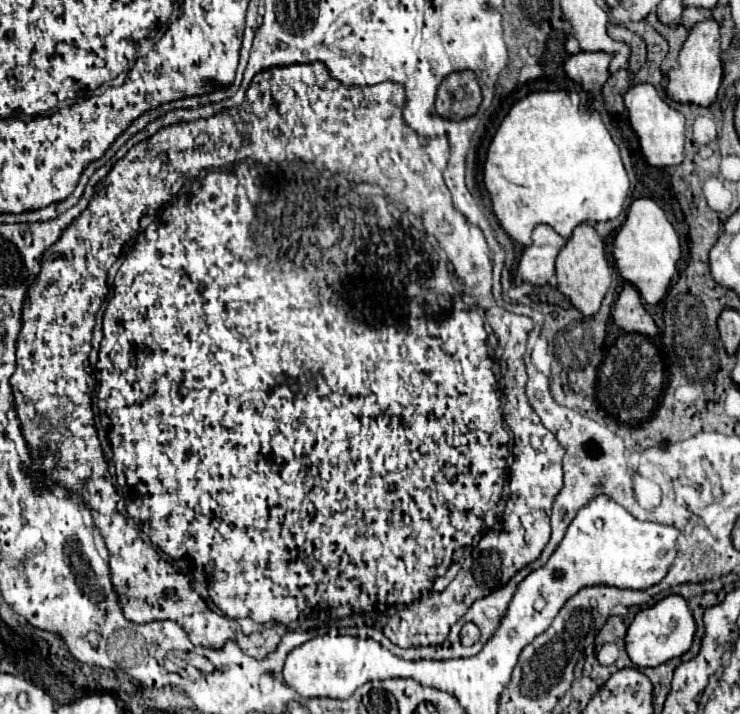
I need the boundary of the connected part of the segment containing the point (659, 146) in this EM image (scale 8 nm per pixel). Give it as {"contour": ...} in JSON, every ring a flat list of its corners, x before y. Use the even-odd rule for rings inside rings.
{"contour":[[633,85,625,93,625,107,629,113,629,123,639,137,641,151,649,165,653,167,671,167,683,161,683,143,685,143,685,117,669,107,653,89,653,85]]}

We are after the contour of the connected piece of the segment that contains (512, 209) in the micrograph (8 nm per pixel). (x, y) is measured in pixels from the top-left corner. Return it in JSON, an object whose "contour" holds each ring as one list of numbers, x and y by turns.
{"contour":[[537,91,537,93,529,93,527,97,523,97,521,101,517,101,509,113,505,115,505,119,501,121,491,145,489,145,489,151,487,151,487,159,485,159,485,165,483,165,483,181,485,181,485,187,489,191,489,197,491,197,491,203,493,203,493,213,495,217,499,219,501,227,507,231,507,235,521,243,521,245,531,245,531,231,535,229,535,225,539,223,547,223,551,225,563,239,569,239,571,237,571,231,579,225,579,223,599,223,599,221,609,221,609,219,615,219,621,209,623,209,623,203,625,203,625,197,629,193,629,177,627,177,627,171,621,163,621,155,619,155,619,147,613,143,609,131,605,129,603,121,601,121,601,115,597,111,589,113,589,115,583,115,579,111,579,95,577,93,571,93,571,91]]}

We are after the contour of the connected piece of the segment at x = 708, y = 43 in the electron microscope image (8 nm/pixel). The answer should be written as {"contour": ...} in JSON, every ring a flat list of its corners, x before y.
{"contour":[[705,19,689,31,679,51,677,67,673,67,667,73,667,97,669,99,681,101,681,103,695,103,701,107,709,107,717,99,717,89,723,77,723,69,719,61,719,37,721,37,719,23,715,19]]}

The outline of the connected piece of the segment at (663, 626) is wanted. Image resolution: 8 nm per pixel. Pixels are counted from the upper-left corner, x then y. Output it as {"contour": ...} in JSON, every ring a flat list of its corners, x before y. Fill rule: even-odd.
{"contour":[[667,595,665,599,657,601,653,607,641,609,633,623,627,629,625,635,625,647,627,647,627,655,633,661,633,665,637,667,657,667,673,657,683,655,685,651,689,651,691,643,693,643,693,635,695,635,695,621,693,615,689,611,687,601,681,595]]}

